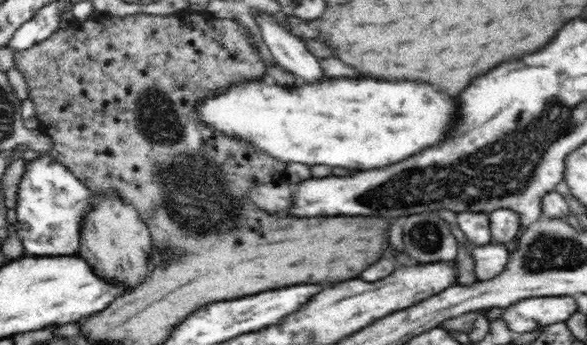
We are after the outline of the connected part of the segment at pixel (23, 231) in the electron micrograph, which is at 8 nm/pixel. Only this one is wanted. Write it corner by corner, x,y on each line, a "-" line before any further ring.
43,154
36,159
27,162
25,178
19,184
17,190
17,234
23,242
25,256
36,257
68,257
80,253
81,224
85,212
95,202
95,194
92,190
83,185
65,165
56,162
49,154

